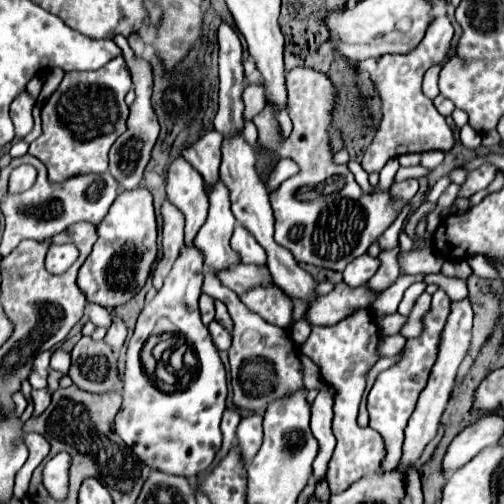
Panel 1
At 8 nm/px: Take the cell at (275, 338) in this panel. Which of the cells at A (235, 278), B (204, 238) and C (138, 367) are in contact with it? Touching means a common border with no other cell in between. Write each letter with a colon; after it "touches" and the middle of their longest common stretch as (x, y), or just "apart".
A: touches (226, 285)
B: touches (210, 270)
C: touches (202, 280)

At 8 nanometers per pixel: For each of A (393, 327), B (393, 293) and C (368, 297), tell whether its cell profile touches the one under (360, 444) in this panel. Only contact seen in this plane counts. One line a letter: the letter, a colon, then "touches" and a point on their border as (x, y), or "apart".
A: touches (377, 328)
B: touches (373, 313)
C: touches (342, 318)

